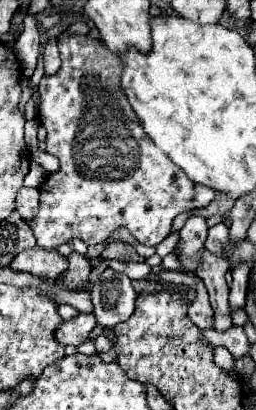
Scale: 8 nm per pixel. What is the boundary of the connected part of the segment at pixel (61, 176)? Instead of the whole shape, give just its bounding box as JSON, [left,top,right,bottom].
[30,35,216,249]

